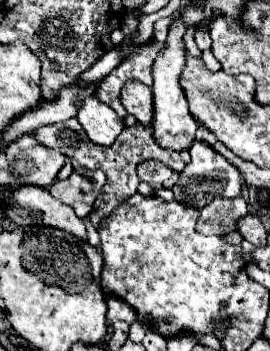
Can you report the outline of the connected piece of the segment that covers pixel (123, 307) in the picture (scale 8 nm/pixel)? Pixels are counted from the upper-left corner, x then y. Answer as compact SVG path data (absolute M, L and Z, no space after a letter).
M108 298L106 304L108 304L108 324L114 324L118 320L126 320L131 325L135 321L135 311L124 300Z

